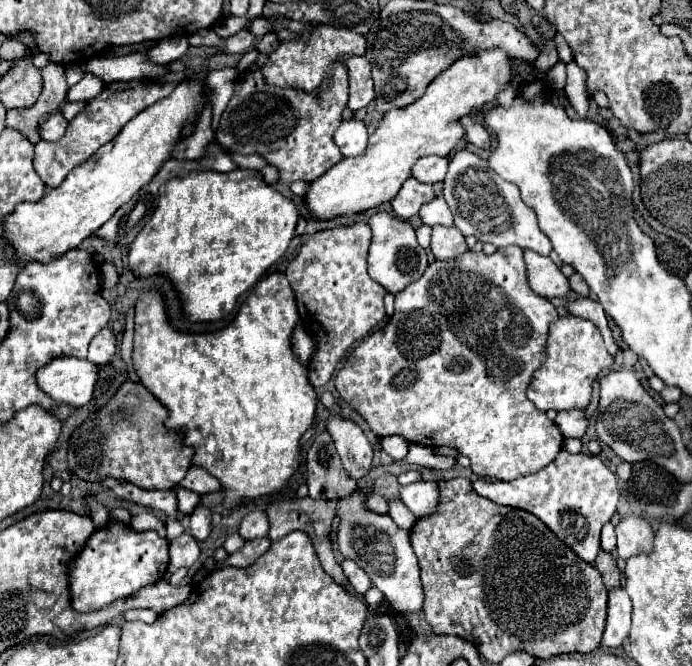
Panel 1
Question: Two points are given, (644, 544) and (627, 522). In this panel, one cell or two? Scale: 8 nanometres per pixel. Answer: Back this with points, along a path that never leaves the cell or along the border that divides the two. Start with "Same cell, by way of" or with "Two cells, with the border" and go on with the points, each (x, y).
Same cell, by way of (633, 533)

